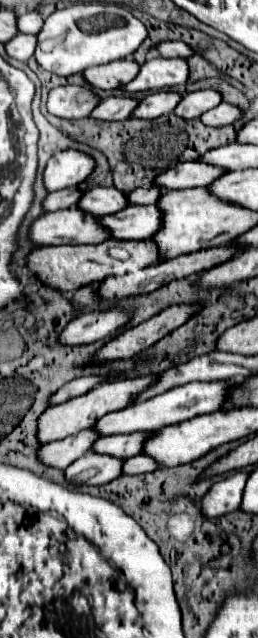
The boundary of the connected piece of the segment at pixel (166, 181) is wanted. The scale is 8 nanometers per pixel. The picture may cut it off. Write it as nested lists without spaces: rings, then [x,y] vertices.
[[[200,160],[182,162],[182,164],[176,164],[174,168],[166,170],[164,174],[160,174],[154,180],[154,184],[168,188],[168,190],[196,188],[196,186],[208,186],[208,182],[214,182],[216,178],[220,178],[220,174],[226,174],[226,172],[218,170],[216,166],[208,166]]]

